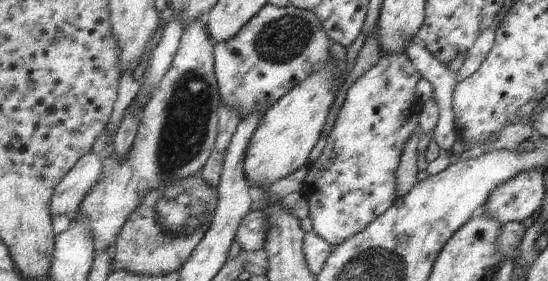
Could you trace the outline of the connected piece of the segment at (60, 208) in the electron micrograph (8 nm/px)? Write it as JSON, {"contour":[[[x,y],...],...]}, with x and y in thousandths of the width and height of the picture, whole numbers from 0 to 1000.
{"contour":[[[166,541],[151,555],[133,605],[115,633],[93,705],[93,772],[119,765],[126,776],[141,758],[166,669],[188,619],[184,544]]]}

